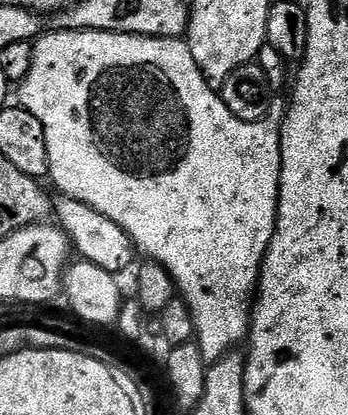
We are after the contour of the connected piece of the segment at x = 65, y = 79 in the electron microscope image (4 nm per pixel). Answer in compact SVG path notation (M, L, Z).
M47 31L34 42L34 46L33 67L29 67L29 75L25 80L18 82L17 85L17 89L19 89L18 104L33 115L37 115L37 119L41 119L41 127L45 127L45 147L49 147L49 167L47 168L49 181L52 181L52 183L56 185L54 188L58 190L58 192L69 195L73 199L81 199L81 203L89 203L89 207L93 207L93 211L101 211L101 215L106 215L107 218L113 219L113 223L117 223L117 227L121 227L131 236L131 242L146 260L155 261L161 267L165 267L171 272L171 277L175 280L178 296L189 307L189 311L193 315L195 341L198 344L204 361L210 363L221 359L226 353L232 352L236 347L239 347L242 341L244 344L244 342L248 340L251 327L251 315L253 312L253 294L256 292L259 284L259 273L263 270L263 260L269 251L269 243L275 234L277 179L281 175L281 139L277 136L276 122L274 125L271 119L264 119L262 121L242 121L241 119L237 119L237 115L233 115L233 111L229 111L229 107L225 107L222 96L207 82L205 75L201 75L197 63L193 63L193 55L189 51L186 40L177 37L138 37L137 35L106 33L105 31L81 31L80 33Z

